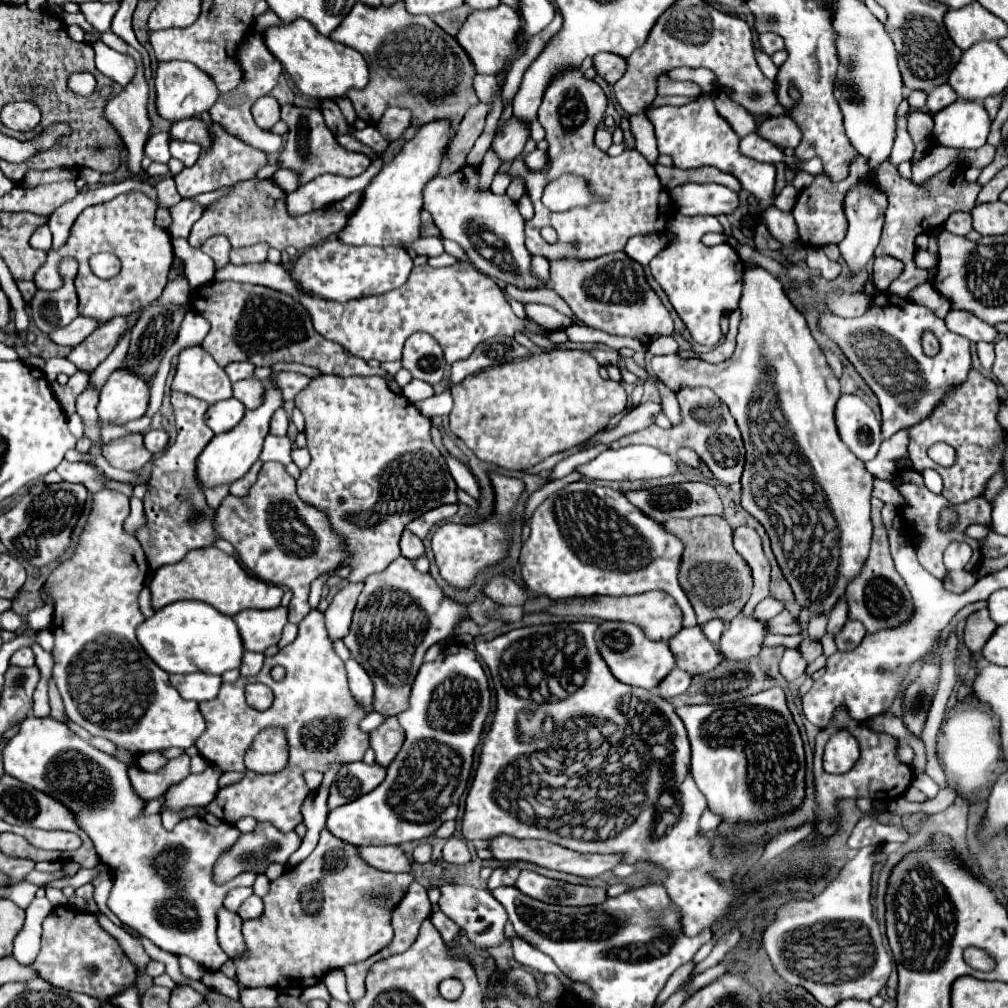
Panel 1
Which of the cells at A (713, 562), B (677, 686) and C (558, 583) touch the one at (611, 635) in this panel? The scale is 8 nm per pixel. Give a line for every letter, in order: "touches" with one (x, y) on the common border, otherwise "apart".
A: apart
B: touches (664, 678)
C: apart

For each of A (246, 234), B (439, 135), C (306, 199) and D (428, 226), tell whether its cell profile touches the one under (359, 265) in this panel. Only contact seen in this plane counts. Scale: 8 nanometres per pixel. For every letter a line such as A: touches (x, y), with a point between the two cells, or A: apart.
A: touches (319, 244)
B: touches (368, 245)
C: apart
D: apart

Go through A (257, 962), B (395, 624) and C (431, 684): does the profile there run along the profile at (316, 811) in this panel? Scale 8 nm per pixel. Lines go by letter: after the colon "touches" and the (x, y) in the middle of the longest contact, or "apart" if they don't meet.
A: touches (313, 849)
B: apart
C: touches (326, 819)

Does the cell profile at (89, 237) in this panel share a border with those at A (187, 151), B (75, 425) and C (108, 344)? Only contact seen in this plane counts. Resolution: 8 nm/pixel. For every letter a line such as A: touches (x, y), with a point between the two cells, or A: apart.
A: apart
B: apart
C: touches (111, 319)

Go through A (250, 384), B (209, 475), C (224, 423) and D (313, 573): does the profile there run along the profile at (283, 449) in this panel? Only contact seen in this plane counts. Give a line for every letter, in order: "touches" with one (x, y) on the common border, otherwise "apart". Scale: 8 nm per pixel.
A: apart
B: touches (262, 446)
C: apart
D: touches (275, 461)

